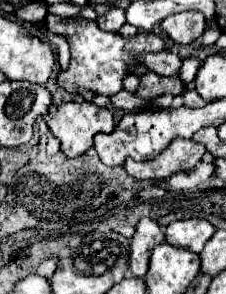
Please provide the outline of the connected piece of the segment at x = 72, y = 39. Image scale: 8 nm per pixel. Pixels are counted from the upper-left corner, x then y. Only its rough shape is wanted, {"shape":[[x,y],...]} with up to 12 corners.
{"shape":[[47,16],[67,36],[59,86],[111,96],[135,54],[163,50],[157,34],[125,38],[81,18]]}

